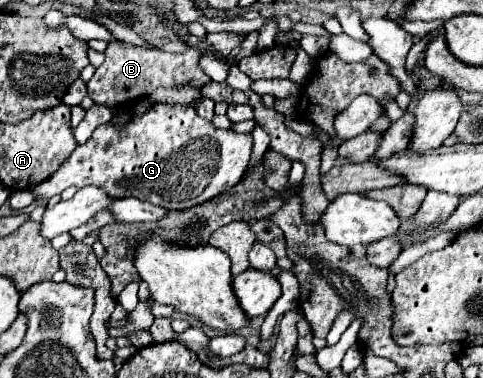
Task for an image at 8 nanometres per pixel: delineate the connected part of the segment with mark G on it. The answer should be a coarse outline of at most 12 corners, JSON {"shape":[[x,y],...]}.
{"shape":[[155,103],[99,125],[43,183],[189,209],[231,189],[251,133]]}

